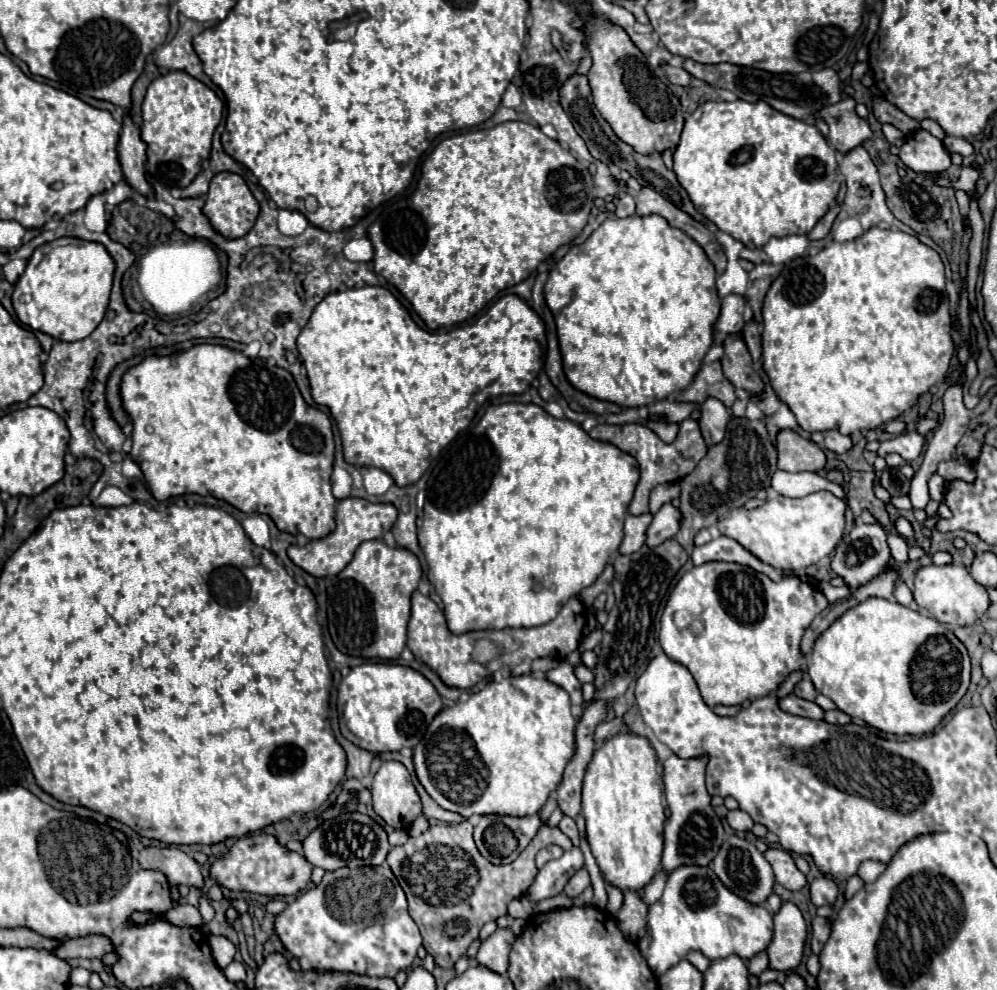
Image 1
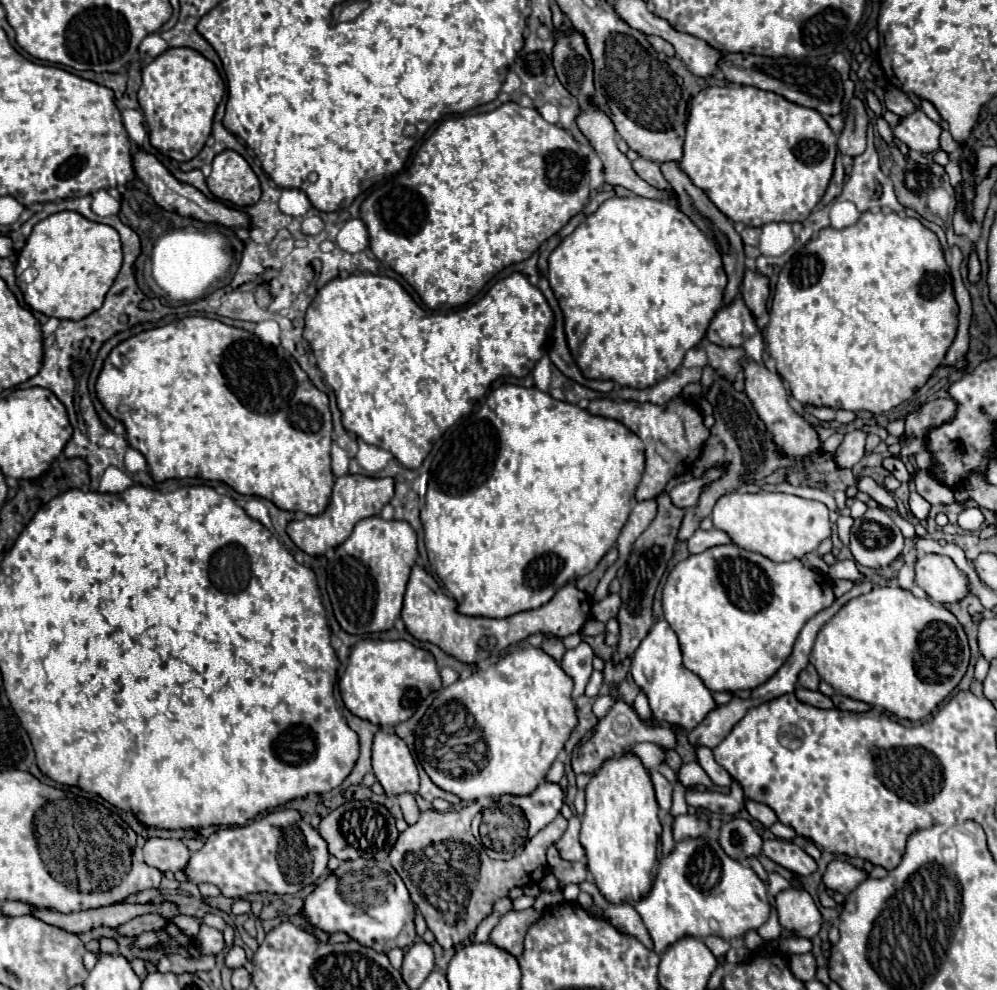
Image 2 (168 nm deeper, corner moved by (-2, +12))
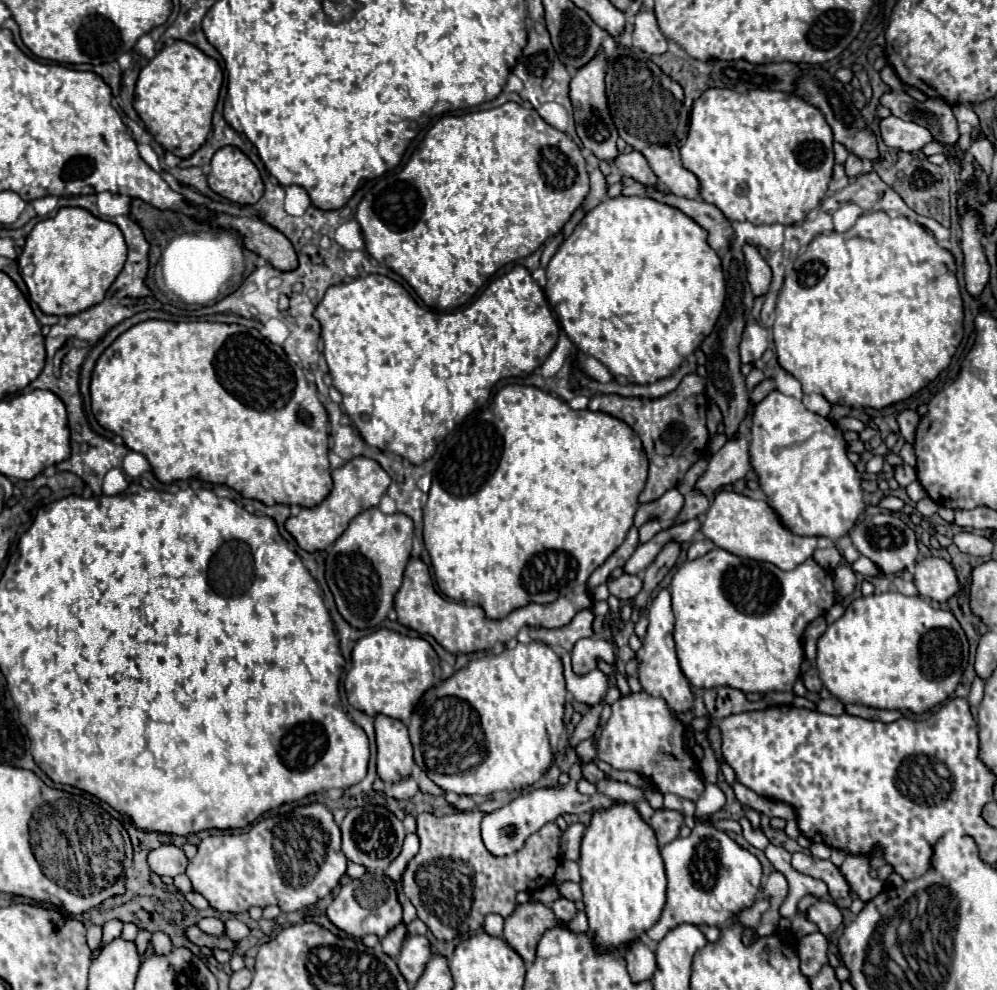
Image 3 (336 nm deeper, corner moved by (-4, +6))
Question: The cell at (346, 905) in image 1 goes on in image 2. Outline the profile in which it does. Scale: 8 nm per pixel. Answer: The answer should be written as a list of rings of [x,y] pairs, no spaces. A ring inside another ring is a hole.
[[[346,860],[304,898],[302,916],[326,934],[344,932],[350,940],[382,954],[392,948],[408,948],[416,938],[416,906],[402,878],[386,860]]]

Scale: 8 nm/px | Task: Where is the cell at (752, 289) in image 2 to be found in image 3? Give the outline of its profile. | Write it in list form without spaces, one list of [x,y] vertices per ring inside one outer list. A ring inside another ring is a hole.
[[[744,244],[742,250],[744,250],[750,288],[752,288],[754,296],[762,296],[762,294],[768,292],[768,286],[770,286],[770,280],[772,280],[770,266],[766,264],[766,260],[762,258],[762,254],[760,254],[760,250],[756,246]]]

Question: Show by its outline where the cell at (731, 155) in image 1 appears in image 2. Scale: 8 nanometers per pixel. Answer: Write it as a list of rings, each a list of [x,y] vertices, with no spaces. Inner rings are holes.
[[[710,86],[690,104],[680,168],[732,222],[760,228],[770,222],[806,220],[828,188],[834,172],[834,158],[836,134],[812,108],[792,104],[774,92],[754,86]]]

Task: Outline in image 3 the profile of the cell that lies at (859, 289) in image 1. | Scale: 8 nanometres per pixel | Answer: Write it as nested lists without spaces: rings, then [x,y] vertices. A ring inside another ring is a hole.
[[[868,212],[862,214],[856,224],[846,232],[828,232],[816,236],[806,250],[794,260],[792,268],[788,268],[784,276],[784,286],[778,296],[776,304],[776,320],[772,326],[774,332],[774,344],[778,352],[780,366],[800,380],[804,394],[822,394],[830,404],[844,404],[850,408],[856,406],[870,406],[870,408],[886,408],[894,402],[900,402],[904,398],[910,398],[914,392],[924,388],[928,382],[932,382],[952,360],[958,344],[962,342],[964,328],[964,306],[962,296],[958,290],[956,280],[956,262],[954,256],[938,246],[934,234],[920,226],[918,222],[912,222],[904,216],[890,216],[886,212]]]

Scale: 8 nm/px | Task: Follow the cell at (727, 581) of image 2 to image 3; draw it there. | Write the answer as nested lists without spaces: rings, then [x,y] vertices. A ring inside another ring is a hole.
[[[714,548],[696,560],[686,560],[674,574],[670,592],[676,618],[674,642],[684,676],[698,688],[732,686],[744,694],[792,690],[804,658],[804,630],[816,616],[834,606],[832,572],[818,566],[814,558],[808,558],[794,570],[784,572],[768,562],[740,558],[722,548]]]

